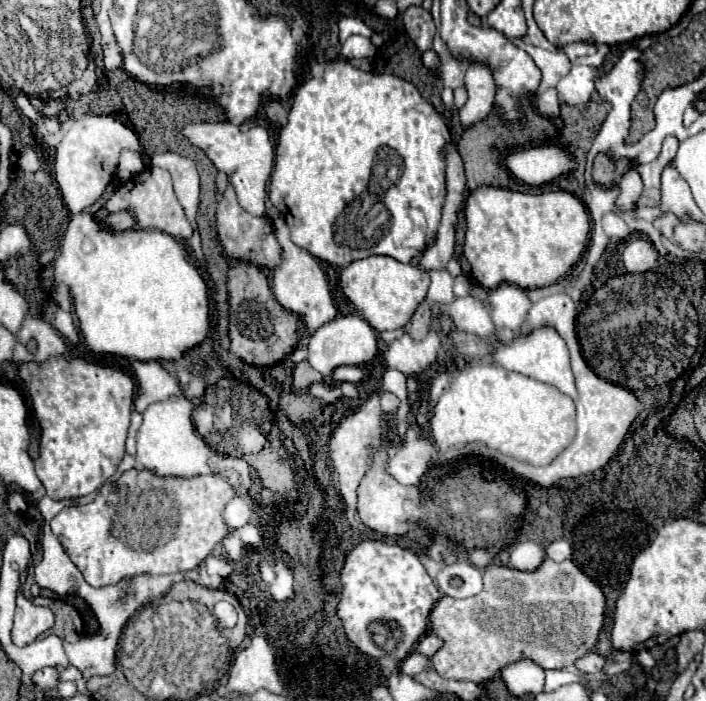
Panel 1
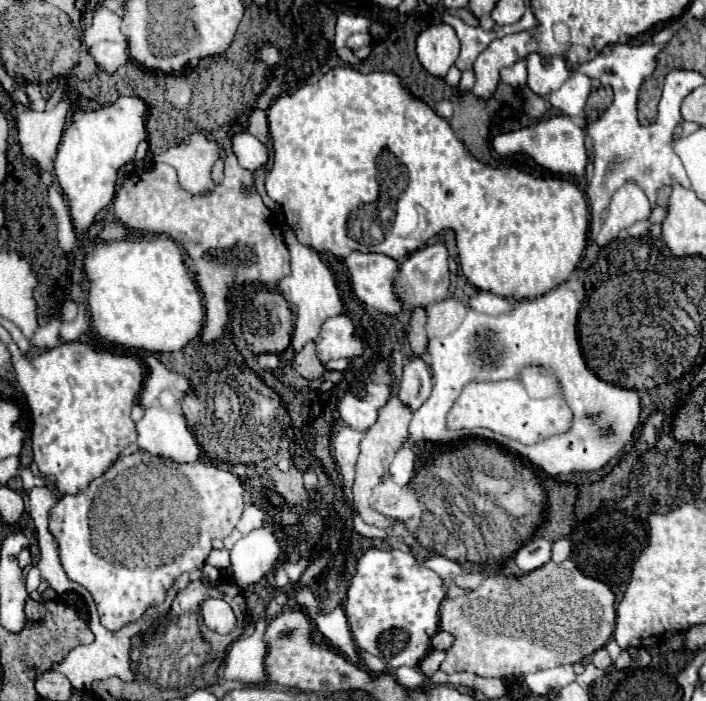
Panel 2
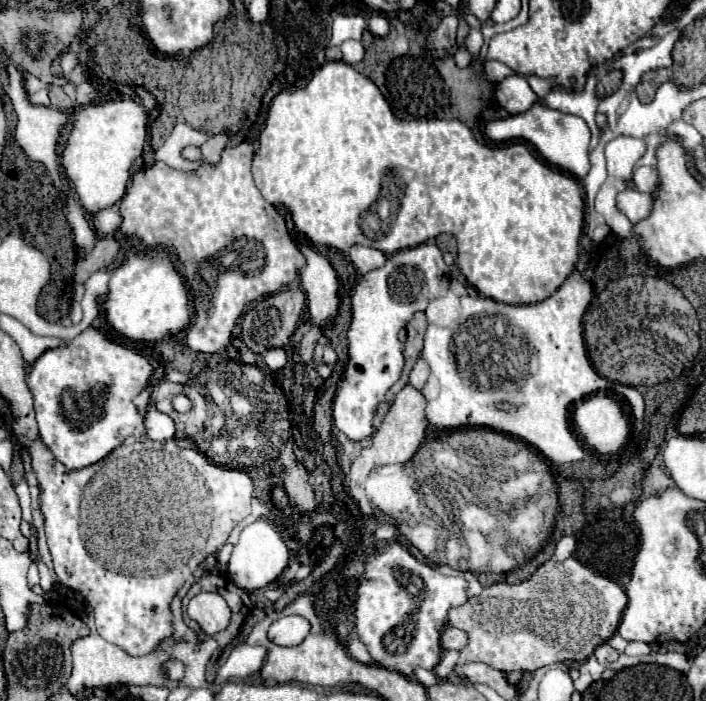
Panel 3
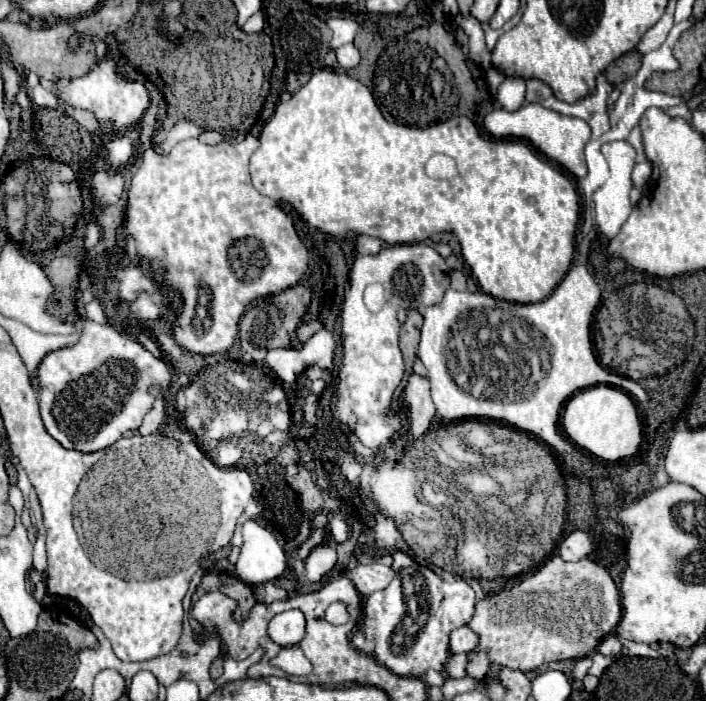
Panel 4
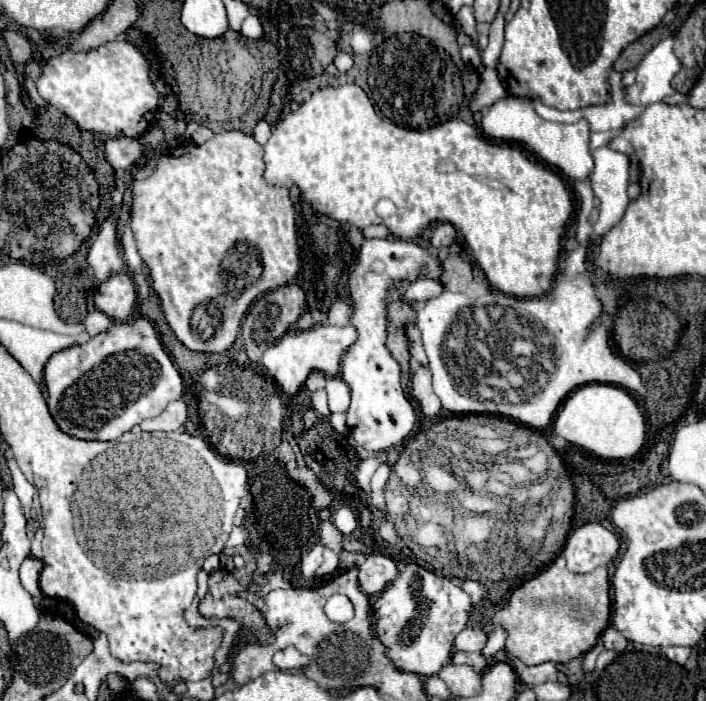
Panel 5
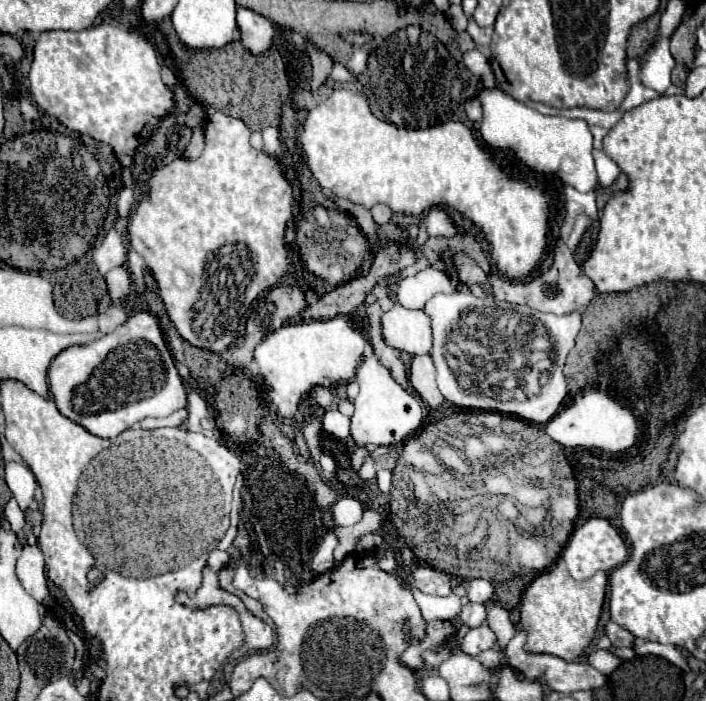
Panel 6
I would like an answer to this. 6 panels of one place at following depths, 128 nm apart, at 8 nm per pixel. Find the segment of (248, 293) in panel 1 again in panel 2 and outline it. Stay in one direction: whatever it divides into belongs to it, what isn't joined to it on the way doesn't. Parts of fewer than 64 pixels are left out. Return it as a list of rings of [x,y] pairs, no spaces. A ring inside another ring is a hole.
[[[260,288],[252,294],[248,304],[244,306],[242,316],[242,336],[252,350],[252,354],[280,354],[290,346],[290,338],[294,332],[294,314],[286,300],[278,292],[270,292],[266,288]]]

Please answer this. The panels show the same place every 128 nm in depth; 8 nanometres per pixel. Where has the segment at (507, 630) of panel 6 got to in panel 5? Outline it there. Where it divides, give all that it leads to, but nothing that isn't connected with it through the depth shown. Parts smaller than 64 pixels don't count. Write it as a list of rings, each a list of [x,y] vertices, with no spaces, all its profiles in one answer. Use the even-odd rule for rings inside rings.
[[[496,628],[496,630],[488,636],[486,646],[482,648],[482,656],[484,656],[486,660],[492,660],[492,656],[494,656],[498,650],[504,648],[504,640],[506,640],[506,632],[504,632],[504,628]]]

